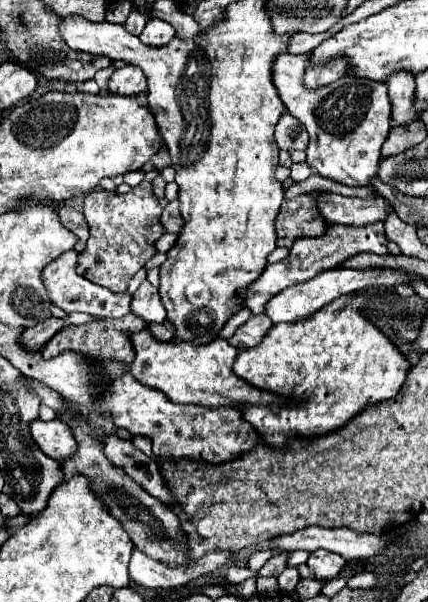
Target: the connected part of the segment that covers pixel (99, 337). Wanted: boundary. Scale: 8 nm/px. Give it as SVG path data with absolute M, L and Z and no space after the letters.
M127 314L125 318L95 318L81 326L65 326L43 346L41 352L45 358L57 356L63 350L77 350L91 358L101 358L107 364L109 378L117 378L123 374L123 366L129 366L133 362L133 342L129 342L129 334L137 334L145 326L147 322L135 314Z

